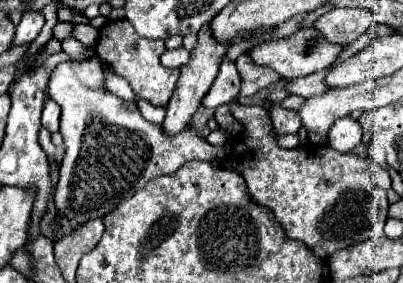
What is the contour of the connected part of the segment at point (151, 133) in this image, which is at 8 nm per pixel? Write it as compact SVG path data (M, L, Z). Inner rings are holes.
M95 56L85 62L61 62L51 74L49 96L61 106L59 132L65 140L65 156L59 166L61 178L55 190L55 208L63 226L103 220L109 210L137 194L151 178L175 174L191 160L225 158L234 143L211 146L193 126L173 136L167 134L163 124L145 120L135 102L125 102L105 90L103 64Z

